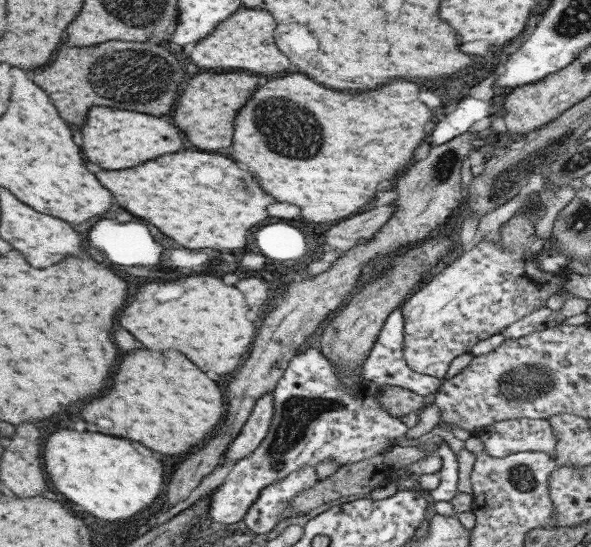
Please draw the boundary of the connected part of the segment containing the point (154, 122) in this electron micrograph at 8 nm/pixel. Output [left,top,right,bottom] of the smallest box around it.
[80,107,184,169]

